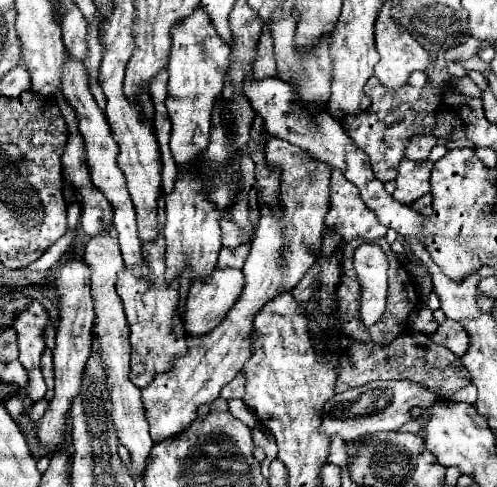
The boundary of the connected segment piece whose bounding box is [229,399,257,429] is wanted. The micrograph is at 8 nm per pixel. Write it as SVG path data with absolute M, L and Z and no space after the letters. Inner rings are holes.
M235 399L233 403L229 403L229 407L231 407L233 415L235 415L237 419L241 419L245 425L249 425L251 429L257 427L257 417L255 417L255 413L253 413L241 399Z

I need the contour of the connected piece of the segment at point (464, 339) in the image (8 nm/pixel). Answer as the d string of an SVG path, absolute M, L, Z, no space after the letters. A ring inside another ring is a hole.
M447 319L445 323L441 323L439 331L431 337L431 341L437 343L437 345L447 347L457 357L463 357L467 353L467 349L469 349L469 335L453 319Z

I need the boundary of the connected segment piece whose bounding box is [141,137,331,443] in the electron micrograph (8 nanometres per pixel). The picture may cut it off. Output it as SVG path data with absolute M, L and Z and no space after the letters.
M269 137L269 145L265 145L265 159L271 171L281 173L279 205L287 223L273 217L269 205L261 201L261 221L251 243L251 253L243 265L245 289L239 301L215 329L201 337L187 337L187 355L179 357L169 373L157 375L145 389L141 389L141 401L153 443L161 443L189 429L197 419L197 409L201 405L211 405L219 397L219 391L251 357L249 337L253 335L253 319L257 311L277 295L291 291L315 263L315 251L321 247L325 215L329 209L331 171L327 165L315 161L307 151L301 151L297 145L289 145L287 141L277 141L277 137Z

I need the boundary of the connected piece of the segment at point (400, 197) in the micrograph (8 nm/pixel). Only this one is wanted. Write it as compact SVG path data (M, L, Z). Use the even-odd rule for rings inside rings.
M403 159L399 165L399 175L395 179L397 189L393 193L393 199L399 203L411 205L415 199L427 195L431 191L429 177L431 177L433 163L431 161L411 161Z

